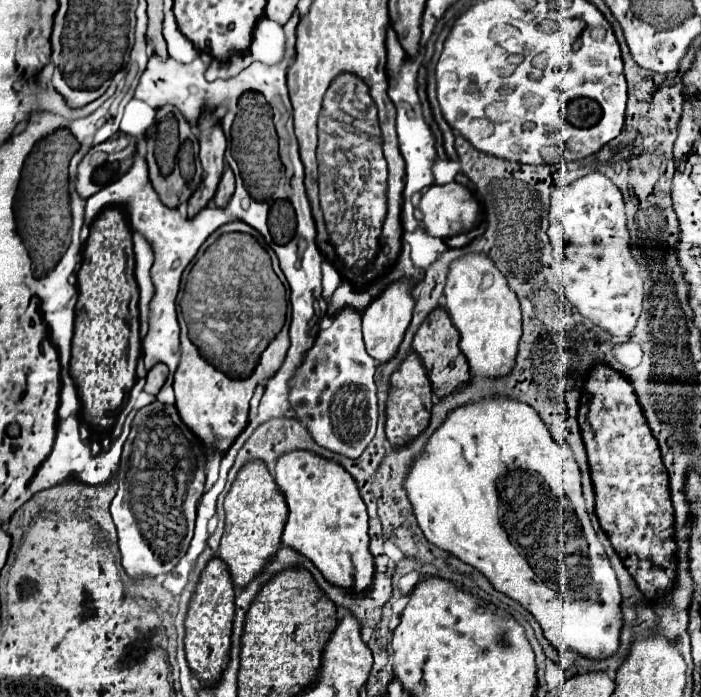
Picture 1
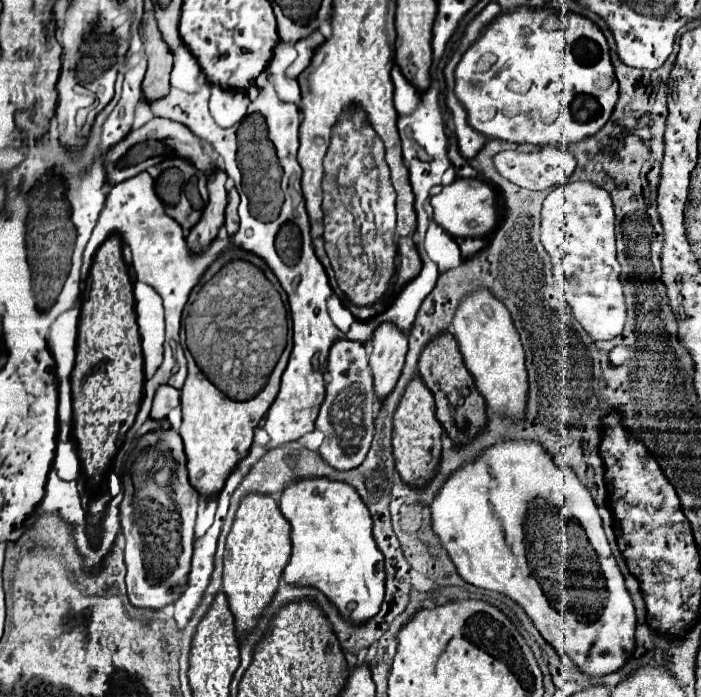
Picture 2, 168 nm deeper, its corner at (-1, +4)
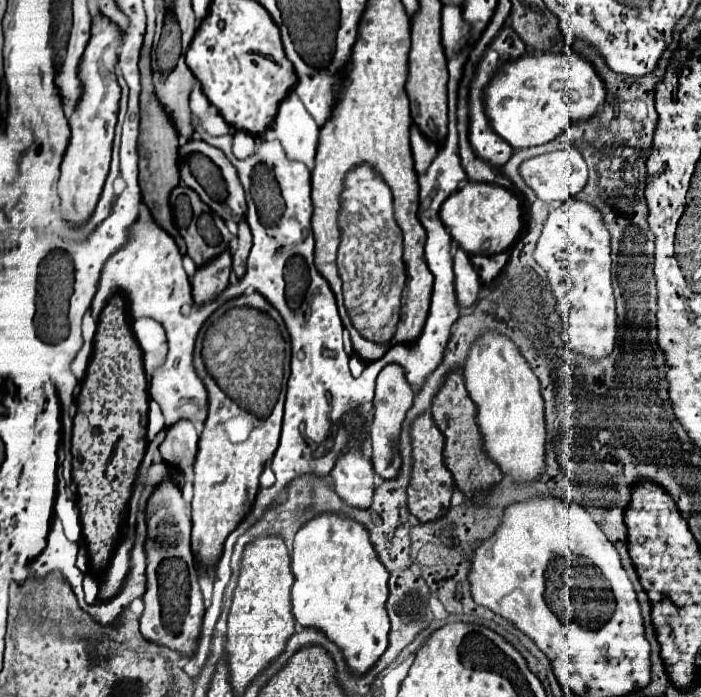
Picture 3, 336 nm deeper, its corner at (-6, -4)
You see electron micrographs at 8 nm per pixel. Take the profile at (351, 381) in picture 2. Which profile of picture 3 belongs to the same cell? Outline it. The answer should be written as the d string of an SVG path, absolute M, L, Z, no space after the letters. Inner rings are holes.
M369 442L353 446L347 454L339 456L331 478L335 480L337 496L351 508L367 510L373 502L375 472L369 460Z

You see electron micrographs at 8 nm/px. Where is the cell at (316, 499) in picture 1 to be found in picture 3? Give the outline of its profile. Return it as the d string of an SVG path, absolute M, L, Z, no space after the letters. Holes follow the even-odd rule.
M321 514L309 520L295 536L293 544L293 616L303 628L315 628L323 632L331 642L339 646L343 652L345 664L355 676L363 676L373 668L373 664L381 658L385 648L389 646L389 618L385 610L385 602L389 596L387 580L389 572L379 562L373 544L369 542L369 532L357 524L355 520L349 520L345 516L337 514Z

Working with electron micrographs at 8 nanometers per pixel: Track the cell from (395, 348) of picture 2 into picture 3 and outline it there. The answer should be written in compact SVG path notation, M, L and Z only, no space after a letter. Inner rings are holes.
M389 364L377 376L377 390L375 390L375 418L371 424L371 446L373 446L373 468L381 480L397 478L401 470L401 454L399 454L399 434L401 424L413 406L413 390L409 388L401 366Z

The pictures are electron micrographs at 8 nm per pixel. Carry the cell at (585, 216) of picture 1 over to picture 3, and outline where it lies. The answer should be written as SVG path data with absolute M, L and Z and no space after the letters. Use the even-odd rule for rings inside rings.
M569 198L553 210L537 240L533 258L547 272L547 282L563 320L565 350L575 356L601 360L613 352L617 334L615 296L611 288L611 248L601 212L587 202Z

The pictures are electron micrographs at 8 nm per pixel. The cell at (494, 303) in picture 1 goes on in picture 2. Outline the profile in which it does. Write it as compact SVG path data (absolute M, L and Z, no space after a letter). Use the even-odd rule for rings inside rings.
M484 286L462 296L454 320L452 334L464 356L468 372L474 376L478 392L486 398L486 404L504 416L522 418L528 392L528 376L524 368L524 348L516 326L512 324L510 312L500 304L500 300Z

